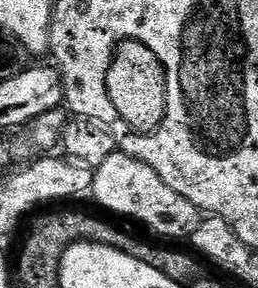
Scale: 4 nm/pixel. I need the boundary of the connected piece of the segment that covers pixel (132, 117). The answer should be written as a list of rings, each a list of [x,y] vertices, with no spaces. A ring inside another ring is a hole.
[[[127,39],[119,43],[108,71],[108,93],[120,118],[142,134],[150,134],[166,115],[167,83],[162,62],[142,42]]]

